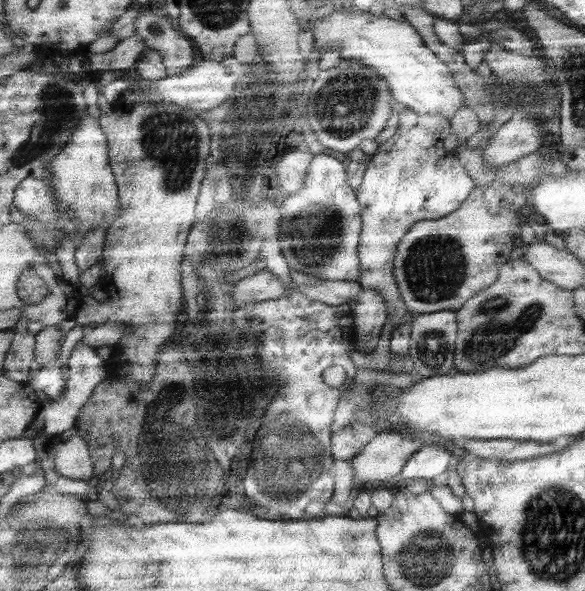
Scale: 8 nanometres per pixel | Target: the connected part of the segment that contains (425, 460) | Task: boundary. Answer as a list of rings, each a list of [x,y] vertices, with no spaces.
[[[425,443],[415,455],[411,455],[411,459],[407,461],[407,465],[401,469],[401,473],[399,473],[401,485],[409,483],[413,479],[433,481],[435,475],[445,473],[451,465],[453,465],[453,457],[445,449],[445,445],[437,447],[437,445]]]

